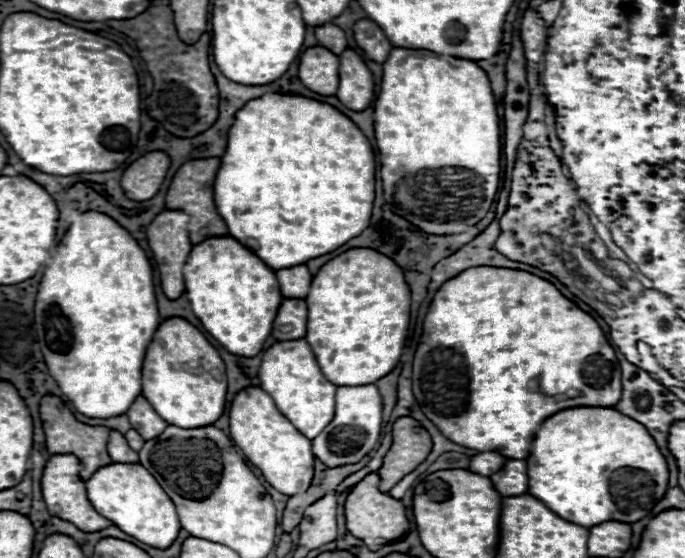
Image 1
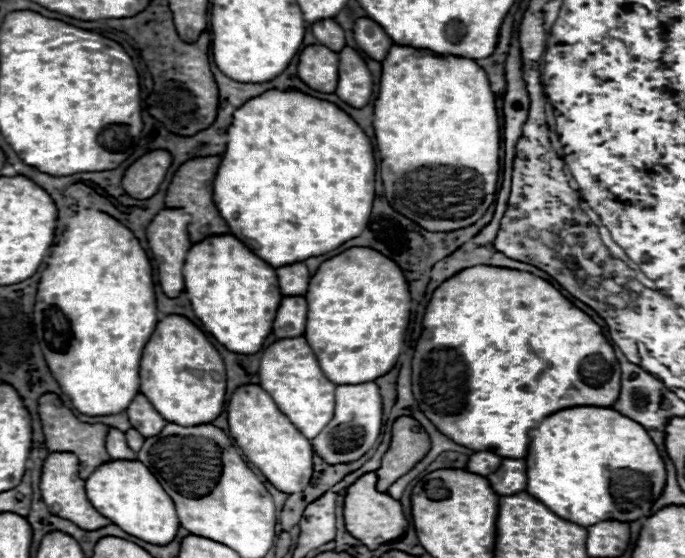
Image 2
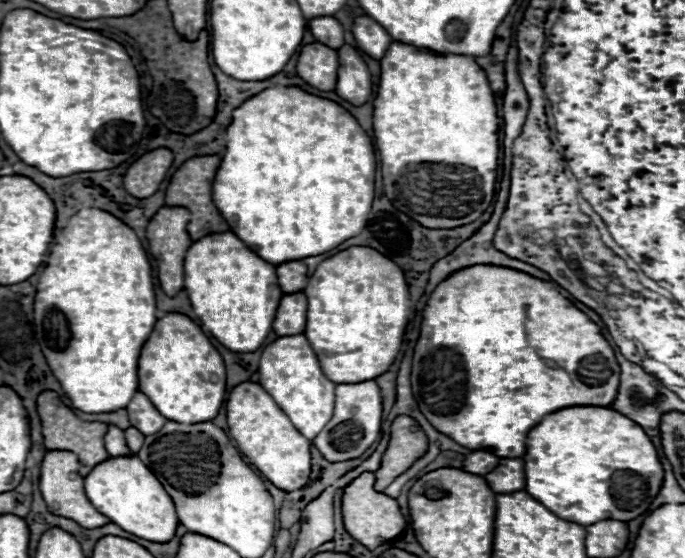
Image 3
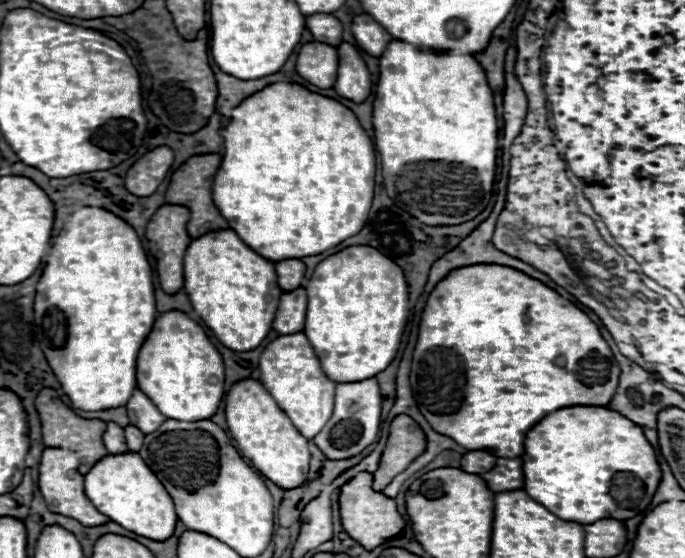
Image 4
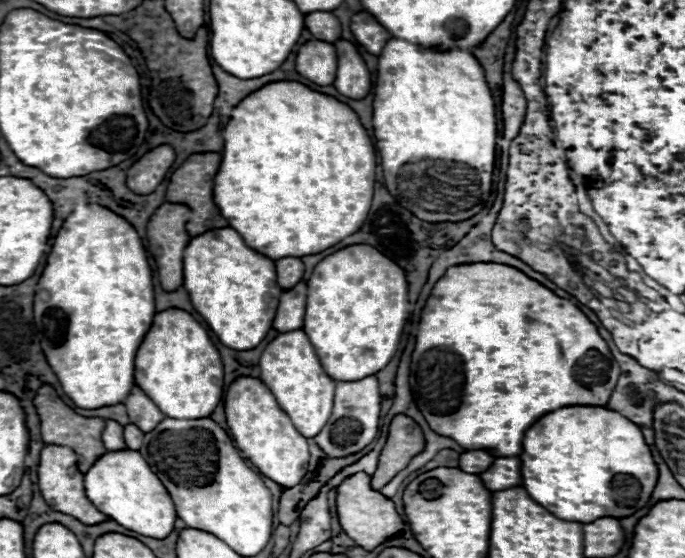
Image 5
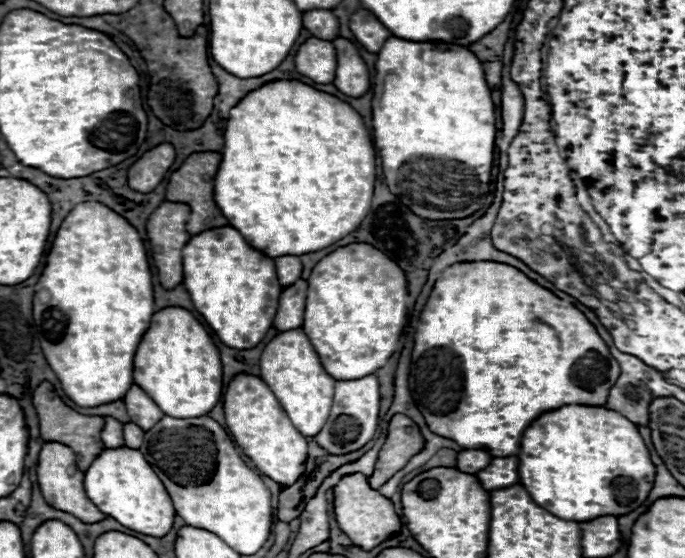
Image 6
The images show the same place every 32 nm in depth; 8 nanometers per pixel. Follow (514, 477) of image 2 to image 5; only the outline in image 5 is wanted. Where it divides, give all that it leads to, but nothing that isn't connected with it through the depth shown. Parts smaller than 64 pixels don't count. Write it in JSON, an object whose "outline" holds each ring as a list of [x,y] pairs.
{"outline":[[[496,458],[490,470],[482,472],[480,478],[484,480],[484,486],[492,492],[522,486],[520,458]]]}

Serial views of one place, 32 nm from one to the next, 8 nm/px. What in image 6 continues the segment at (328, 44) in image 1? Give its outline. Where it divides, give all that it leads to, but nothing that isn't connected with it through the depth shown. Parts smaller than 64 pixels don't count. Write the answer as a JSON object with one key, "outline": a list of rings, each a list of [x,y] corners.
{"outline":[[[304,12],[302,22],[304,22],[304,28],[308,28],[312,36],[320,40],[332,42],[340,34],[338,18],[332,12]]]}

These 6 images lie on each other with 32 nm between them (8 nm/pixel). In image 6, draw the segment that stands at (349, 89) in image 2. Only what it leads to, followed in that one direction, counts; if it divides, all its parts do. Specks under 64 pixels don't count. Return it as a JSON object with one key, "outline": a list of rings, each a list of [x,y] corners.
{"outline":[[[346,38],[332,40],[338,56],[338,72],[334,78],[334,86],[352,98],[360,98],[370,90],[370,72],[366,62],[358,54],[356,46]]]}

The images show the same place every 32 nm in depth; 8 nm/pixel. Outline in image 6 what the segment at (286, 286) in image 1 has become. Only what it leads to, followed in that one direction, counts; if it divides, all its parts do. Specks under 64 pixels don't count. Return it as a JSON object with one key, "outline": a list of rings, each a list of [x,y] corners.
{"outline":[[[280,256],[274,262],[278,272],[278,282],[282,288],[286,288],[288,284],[294,284],[302,276],[302,262],[298,256]]]}

